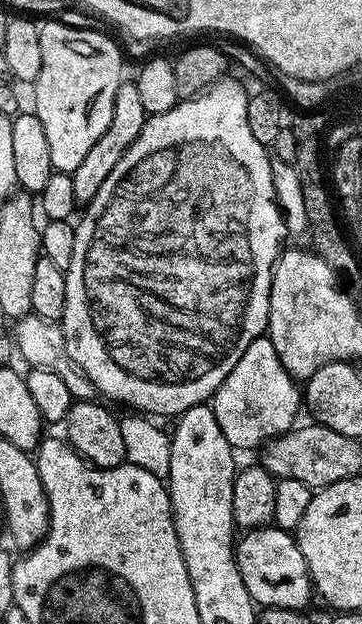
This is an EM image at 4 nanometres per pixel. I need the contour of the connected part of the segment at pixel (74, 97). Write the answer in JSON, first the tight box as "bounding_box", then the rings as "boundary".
{"bounding_box":[33,19,123,173],"boundary":[[[47,19],[39,25],[41,31],[41,75],[33,82],[35,105],[33,112],[41,119],[45,135],[49,142],[51,168],[56,173],[77,171],[85,154],[93,143],[105,135],[109,119],[113,119],[113,99],[117,99],[117,87],[123,84],[123,53],[103,33],[95,29],[74,29],[71,25],[62,25],[59,19]]]}

